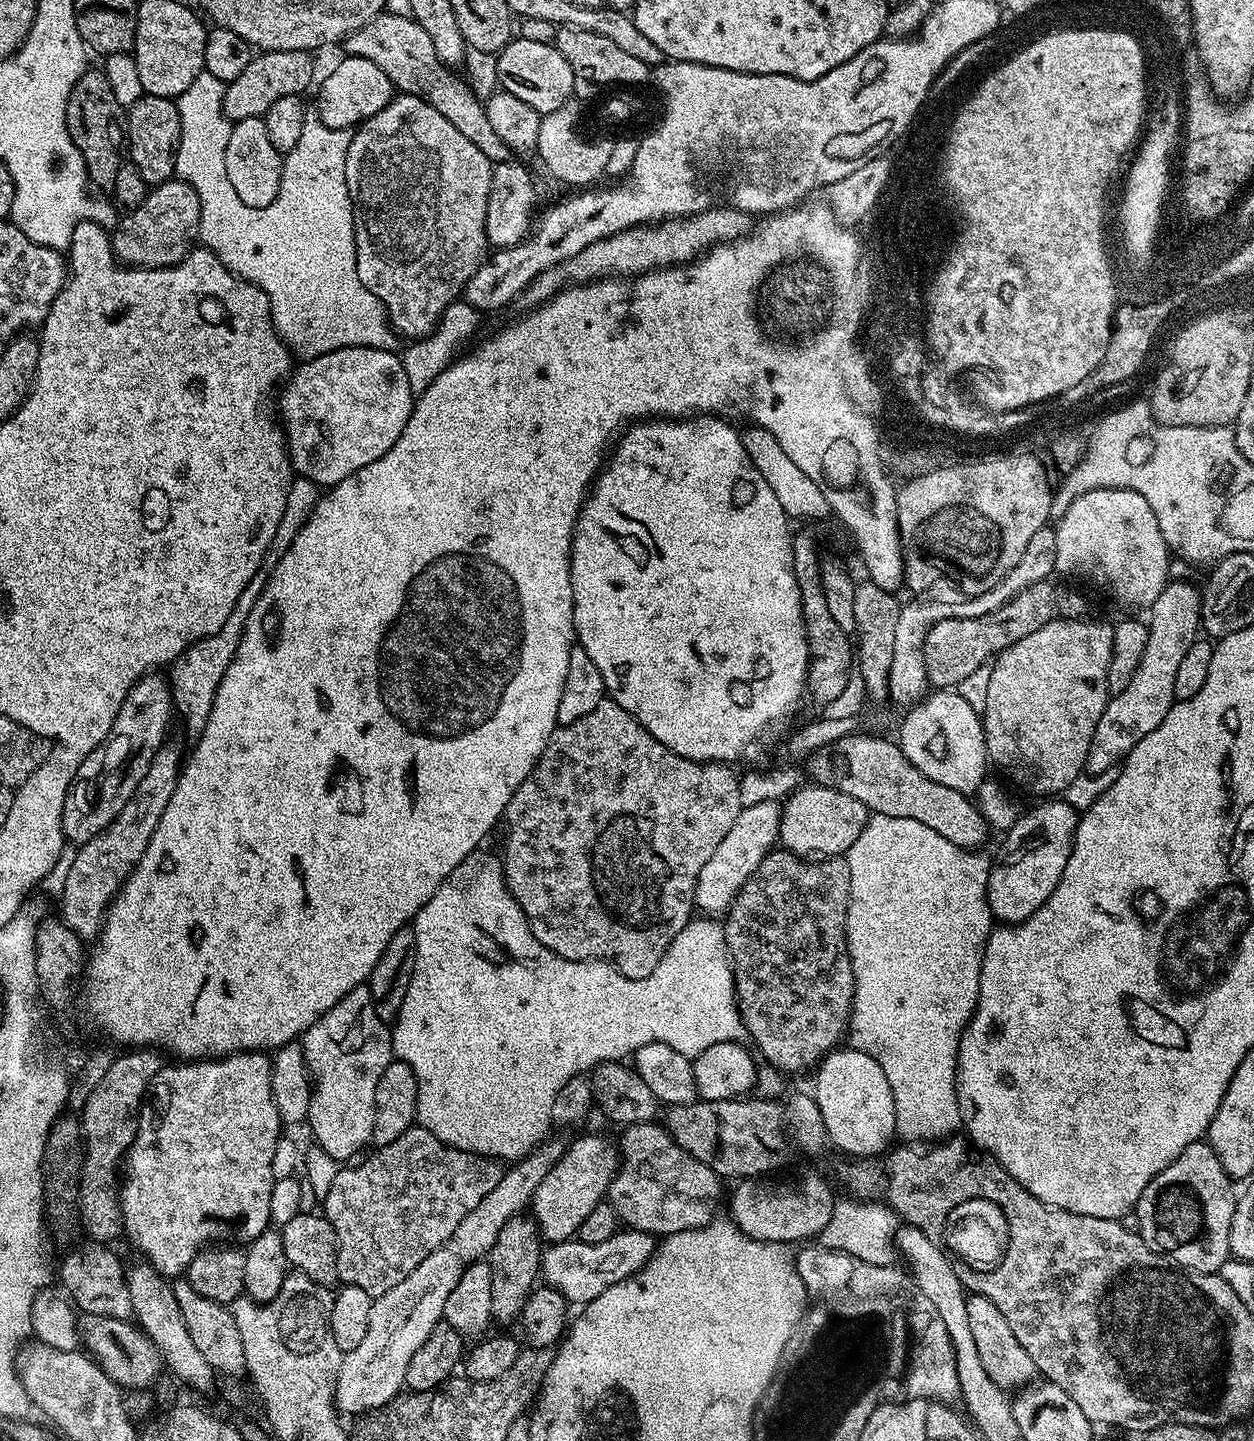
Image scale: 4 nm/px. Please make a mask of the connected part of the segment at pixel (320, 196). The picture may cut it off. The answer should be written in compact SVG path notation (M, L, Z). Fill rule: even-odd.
M202 71L181 96L175 97L180 115L175 175L198 194L199 243L213 252L233 274L257 284L264 291L270 302L272 325L293 357L301 361L312 360L339 348L377 348L396 352L401 347L401 337L388 321L388 311L382 302L362 286L356 269L356 227L352 199L346 186L346 154L350 150L352 132L347 128L326 126L315 111L305 111L302 138L298 138L298 146L283 157L277 197L264 209L251 209L238 198L226 174L226 146L233 121L224 112L225 87L214 74Z

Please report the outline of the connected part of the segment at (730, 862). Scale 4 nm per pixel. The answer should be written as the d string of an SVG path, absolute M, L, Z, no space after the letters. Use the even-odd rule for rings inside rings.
M774 800L758 802L744 806L737 821L730 826L730 831L722 838L721 845L714 850L713 857L699 875L695 888L695 907L708 916L719 916L731 908L742 886L749 880L750 874L758 868L762 858L768 856L777 845L780 836L781 805Z

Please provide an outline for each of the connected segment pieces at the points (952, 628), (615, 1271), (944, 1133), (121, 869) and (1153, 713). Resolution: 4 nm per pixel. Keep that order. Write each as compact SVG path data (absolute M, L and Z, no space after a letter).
M1051 579L1034 582L1034 586L1026 586L1026 590L1022 590L1022 594L1018 594L1010 602L1006 602L1006 606L985 616L978 618L954 618L951 616L950 619L934 625L924 639L924 665L929 685L936 690L956 690L964 678L969 677L983 664L989 663L996 653L1014 646L1014 642L1026 638L1026 634L1034 634L1034 630L1046 626L1046 622L1050 622L1058 612L1058 596L1056 600L1056 592L1052 589L1052 583Z
M633 1228L618 1230L606 1242L594 1242L587 1244L578 1238L563 1240L561 1244L553 1244L543 1249L540 1257L540 1276L547 1287L558 1290L560 1294L567 1298L569 1305L583 1306L589 1304L602 1290L610 1290L618 1282L638 1274L650 1262L650 1258L656 1254L657 1237L651 1236L648 1232L639 1232Z
M869 815L868 825L862 830L862 834L858 834L858 842L854 842L854 846L850 846L850 850L846 853L846 859L850 866L850 902L848 903L848 957L852 963L854 970L854 998L852 999L852 1015L848 1017L847 1039L851 1047L858 1051L868 1052L881 1064L882 1070L886 1072L889 1078L890 1086L893 1087L894 1106L897 1110L897 1133L905 1141L908 1142L939 1142L945 1138L951 1137L952 1132L962 1124L960 1115L960 1099L956 1097L956 1060L960 1057L960 1040L964 1037L964 1029L972 1020L972 1016L976 1012L976 1003L978 1002L978 990L980 989L980 975L982 974L982 958L984 957L984 947L988 941L988 936L992 933L994 927L994 917L990 906L988 905L988 869L990 860L983 856L983 851L973 850L971 848L963 848L962 846L954 846L954 842L946 842L946 838L942 838L942 834L938 834L934 830L930 830L930 826L922 826L922 822L914 822L914 818L890 818L889 816Z
M171 742L161 744L160 749L154 754L150 762L150 770L142 777L142 782L138 782L138 790L118 810L118 818L102 830L90 842L79 845L75 849L76 857L68 864L68 873L64 876L64 893L60 896L60 912L64 924L81 941L92 942L99 937L100 929L104 926L104 915L108 912L108 906L115 900L120 892L120 887L127 882L129 874L138 866L142 854L146 854L146 846L150 846L150 838L154 838L154 830L158 826L158 818L162 818L162 813L166 811L166 802L170 802L170 794L174 794L174 786L178 786L180 769L182 767L182 756L180 760L180 748Z
M1173 579L1162 594L1154 598L1146 616L1148 637L1142 662L1138 670L1134 670L1134 678L1130 678L1126 690L1115 693L1109 699L1106 710L1102 710L1102 718L1098 718L1098 726L1094 726L1094 738L1090 738L1090 750L1084 763L1085 773L1100 775L1110 767L1119 765L1130 754L1132 747L1150 734L1150 730L1158 730L1158 726L1162 726L1162 718L1166 718L1172 705L1177 703L1174 677L1186 650L1190 650L1201 631L1201 595L1199 587Z

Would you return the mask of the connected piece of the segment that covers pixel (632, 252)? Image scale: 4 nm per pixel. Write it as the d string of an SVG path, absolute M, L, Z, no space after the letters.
M731 206L720 207L710 207L707 211L698 213L697 216L681 216L675 219L661 220L655 226L627 228L610 238L594 242L590 246L586 246L586 250L582 250L582 254L570 258L566 263L554 268L547 268L545 272L538 273L532 279L532 283L528 285L528 289L522 293L523 299L528 299L530 302L529 305L539 306L550 297L555 296L569 282L591 282L611 277L613 274L619 274L621 277L628 278L633 274L654 272L657 268L670 268L677 264L687 264L707 252L709 248L714 248L718 244L726 244L733 240L739 240L742 236L747 236L754 224L754 221L752 221L753 217L749 213L740 212Z

